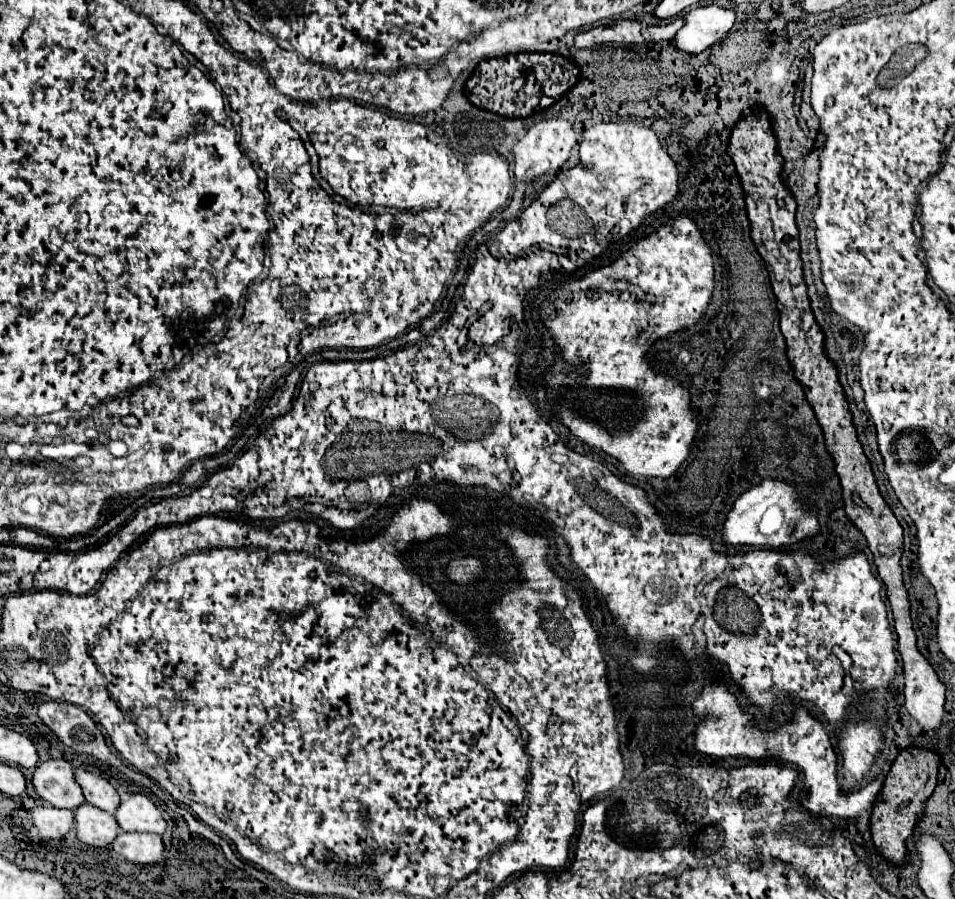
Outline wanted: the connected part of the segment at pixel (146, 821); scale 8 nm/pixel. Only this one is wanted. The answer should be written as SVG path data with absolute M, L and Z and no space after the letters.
M141 793L131 795L121 803L115 813L115 819L121 831L143 831L163 835L167 829L167 823L161 817L157 805Z

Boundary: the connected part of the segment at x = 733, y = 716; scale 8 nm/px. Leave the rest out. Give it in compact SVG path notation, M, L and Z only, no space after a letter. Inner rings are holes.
M721 683L707 685L701 695L693 703L695 713L701 717L701 725L695 733L695 749L709 757L747 757L747 759L781 759L803 773L803 789L799 795L799 805L809 813L821 815L835 815L841 819L855 819L863 811L871 811L873 801L881 789L883 775L863 785L861 789L843 793L837 781L837 761L835 751L829 739L829 733L823 729L823 723L809 715L805 707L795 709L793 723L779 727L775 733L761 733L757 727L751 725L753 715L745 713L739 705L735 695Z

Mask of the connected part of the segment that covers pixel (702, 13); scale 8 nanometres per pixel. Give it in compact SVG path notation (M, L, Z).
M715 3L703 5L691 9L685 15L685 25L677 31L675 43L679 49L697 55L717 45L733 25L735 25L735 9L725 9Z

